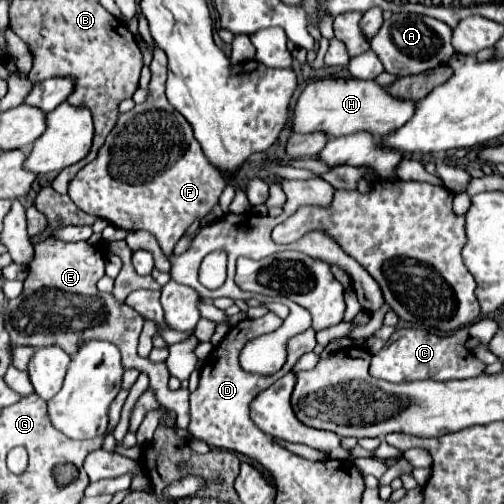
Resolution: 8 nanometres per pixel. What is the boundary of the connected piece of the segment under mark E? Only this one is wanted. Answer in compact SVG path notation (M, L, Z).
M47 238L35 246L35 260L29 266L29 276L19 298L9 300L5 310L5 330L13 346L61 346L69 356L77 352L81 342L101 338L113 342L121 350L121 364L125 370L135 368L147 372L149 386L155 390L157 400L169 412L177 414L177 428L189 428L189 390L171 392L167 388L167 364L155 364L137 354L137 336L143 328L143 318L125 302L117 302L113 294L99 294L97 280L105 274L103 250L77 242L67 244L59 238Z

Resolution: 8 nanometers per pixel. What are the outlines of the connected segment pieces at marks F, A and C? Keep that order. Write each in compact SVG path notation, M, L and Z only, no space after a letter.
M139 14L139 32L141 38L155 48L149 66L149 98L145 104L137 104L133 110L119 116L113 132L109 132L99 150L99 156L81 168L69 182L69 196L83 212L109 220L117 228L127 232L151 232L161 250L171 254L173 246L193 220L209 214L219 202L225 180L217 174L217 168L209 158L205 158L201 146L197 146L189 122L185 122L165 98L167 58L165 52L155 46L143 14Z
M393 14L371 38L371 50L381 58L385 72L395 74L399 78L413 76L449 62L449 58L453 56L451 34L453 30L445 26L445 22L439 22L435 18L419 14Z
M425 328L397 329L387 346L371 358L371 376L387 382L415 382L415 380L465 380L485 372L487 364L481 362L467 346L467 328L459 328L453 334L440 335Z

